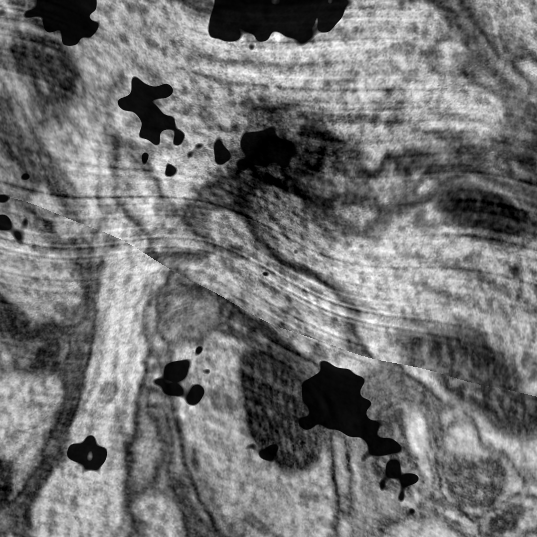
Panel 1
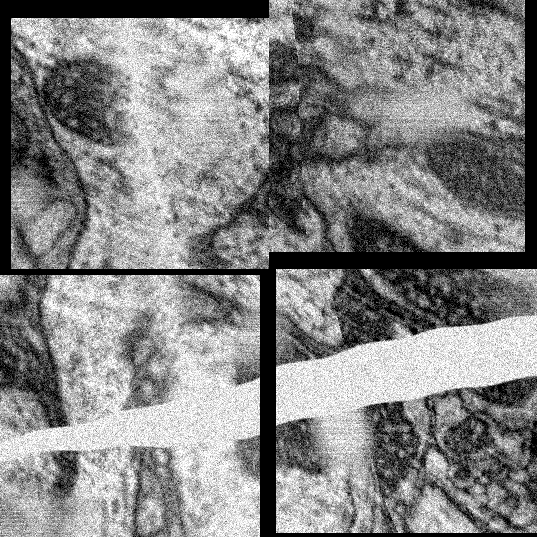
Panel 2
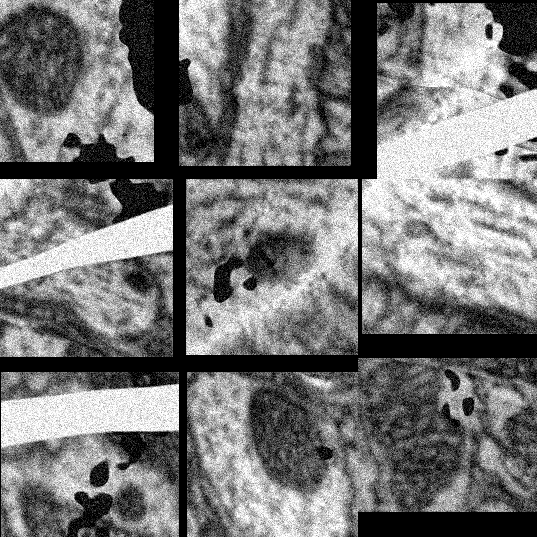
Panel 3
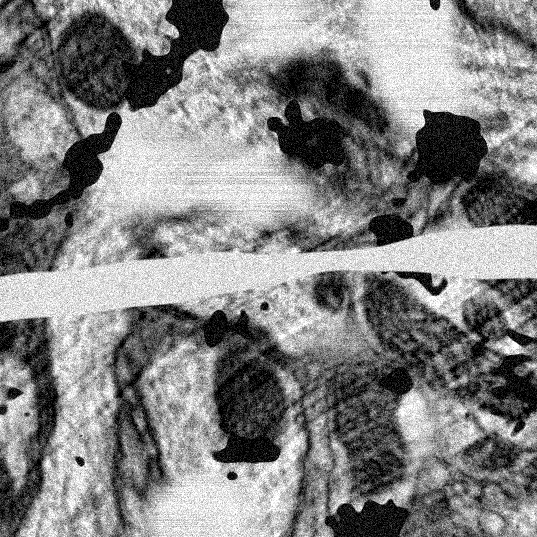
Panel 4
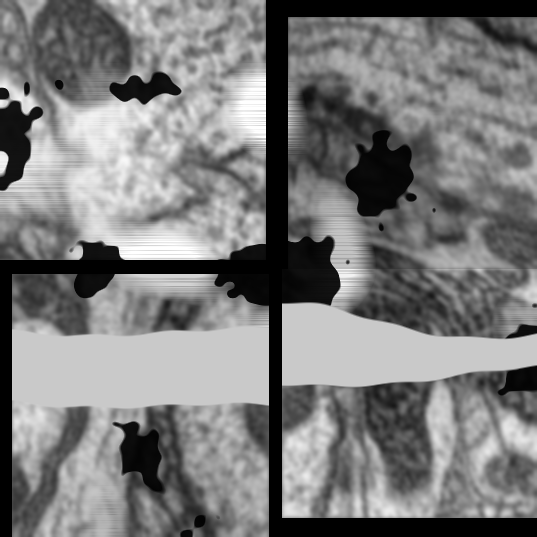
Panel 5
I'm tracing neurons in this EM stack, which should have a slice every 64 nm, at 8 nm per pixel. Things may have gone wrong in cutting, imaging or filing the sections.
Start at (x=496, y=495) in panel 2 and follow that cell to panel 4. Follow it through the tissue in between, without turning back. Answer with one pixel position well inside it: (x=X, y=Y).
(x=494, y=495)

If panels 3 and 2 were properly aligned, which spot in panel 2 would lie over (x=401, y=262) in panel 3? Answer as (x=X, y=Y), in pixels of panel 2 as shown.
(x=389, y=77)

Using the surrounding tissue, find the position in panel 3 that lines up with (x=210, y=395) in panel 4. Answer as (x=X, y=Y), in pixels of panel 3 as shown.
(x=244, y=413)

